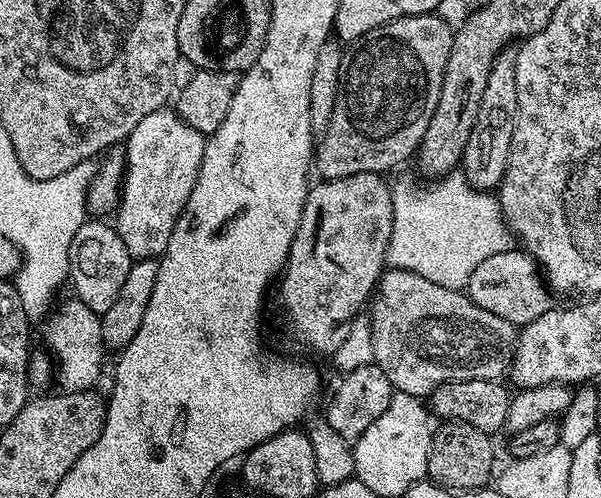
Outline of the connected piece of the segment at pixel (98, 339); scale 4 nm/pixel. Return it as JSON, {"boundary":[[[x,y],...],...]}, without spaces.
{"boundary":[[[72,296],[57,312],[52,320],[52,331],[48,334],[48,342],[52,345],[54,355],[54,378],[60,381],[65,391],[90,390],[100,378],[100,369],[104,366],[106,347],[102,336],[101,315],[94,313],[79,298]]]}

